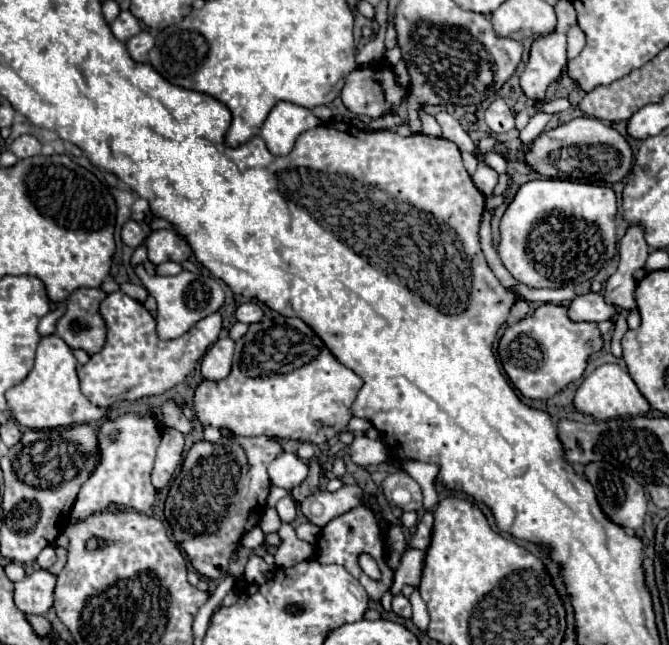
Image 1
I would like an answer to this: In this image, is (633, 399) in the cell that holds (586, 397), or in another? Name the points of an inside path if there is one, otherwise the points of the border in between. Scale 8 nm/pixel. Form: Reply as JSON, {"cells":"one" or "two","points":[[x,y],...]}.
{"cells":"one","points":[[609,392]]}

